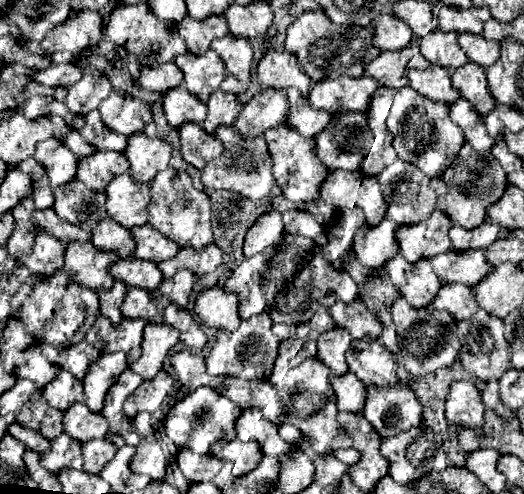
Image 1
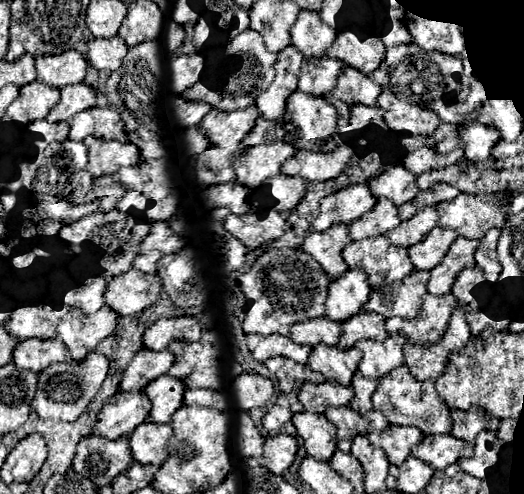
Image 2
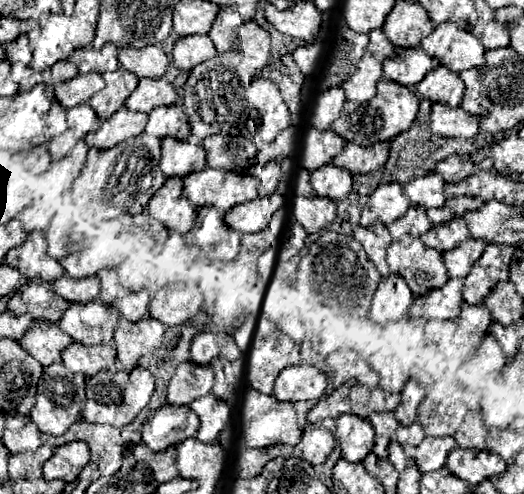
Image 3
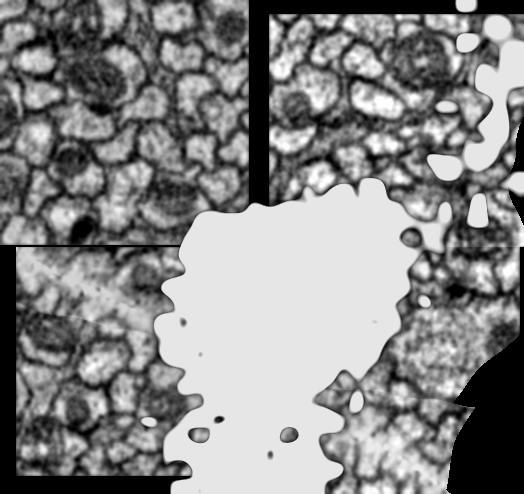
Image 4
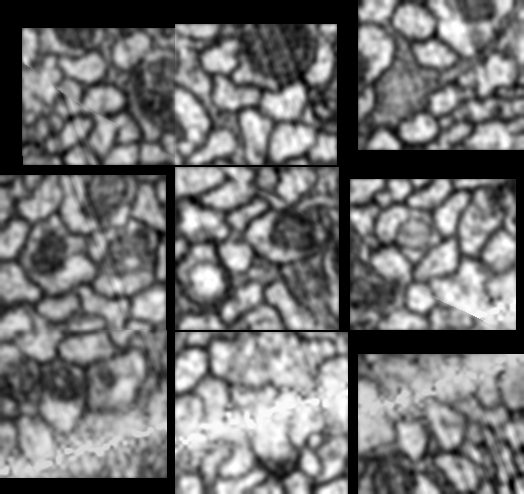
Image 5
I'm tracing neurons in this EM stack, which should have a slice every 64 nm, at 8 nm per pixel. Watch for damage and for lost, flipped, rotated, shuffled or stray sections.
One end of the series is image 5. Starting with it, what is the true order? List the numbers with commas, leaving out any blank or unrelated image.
5, 3, 2, 4, 1

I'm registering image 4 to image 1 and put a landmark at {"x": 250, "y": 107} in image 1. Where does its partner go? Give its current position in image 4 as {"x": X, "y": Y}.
{"x": 172, "y": 141}

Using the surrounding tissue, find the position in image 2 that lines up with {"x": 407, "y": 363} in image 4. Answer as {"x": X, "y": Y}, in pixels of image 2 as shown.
{"x": 470, "y": 387}

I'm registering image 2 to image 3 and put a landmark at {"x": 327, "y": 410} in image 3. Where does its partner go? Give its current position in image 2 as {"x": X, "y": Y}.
{"x": 284, "y": 414}

